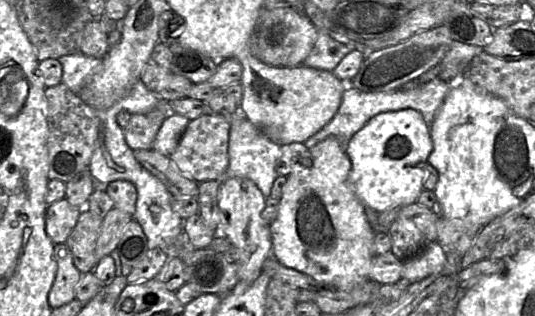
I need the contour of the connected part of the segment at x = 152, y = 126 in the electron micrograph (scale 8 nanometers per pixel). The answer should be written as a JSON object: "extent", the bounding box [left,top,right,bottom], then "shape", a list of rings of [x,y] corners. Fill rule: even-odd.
{"extent":[123,104,175,150],"shape":[[[170,104],[145,114],[131,114],[128,125],[123,129],[128,146],[132,150],[152,150],[158,131],[170,114],[175,114],[170,111]]]}

